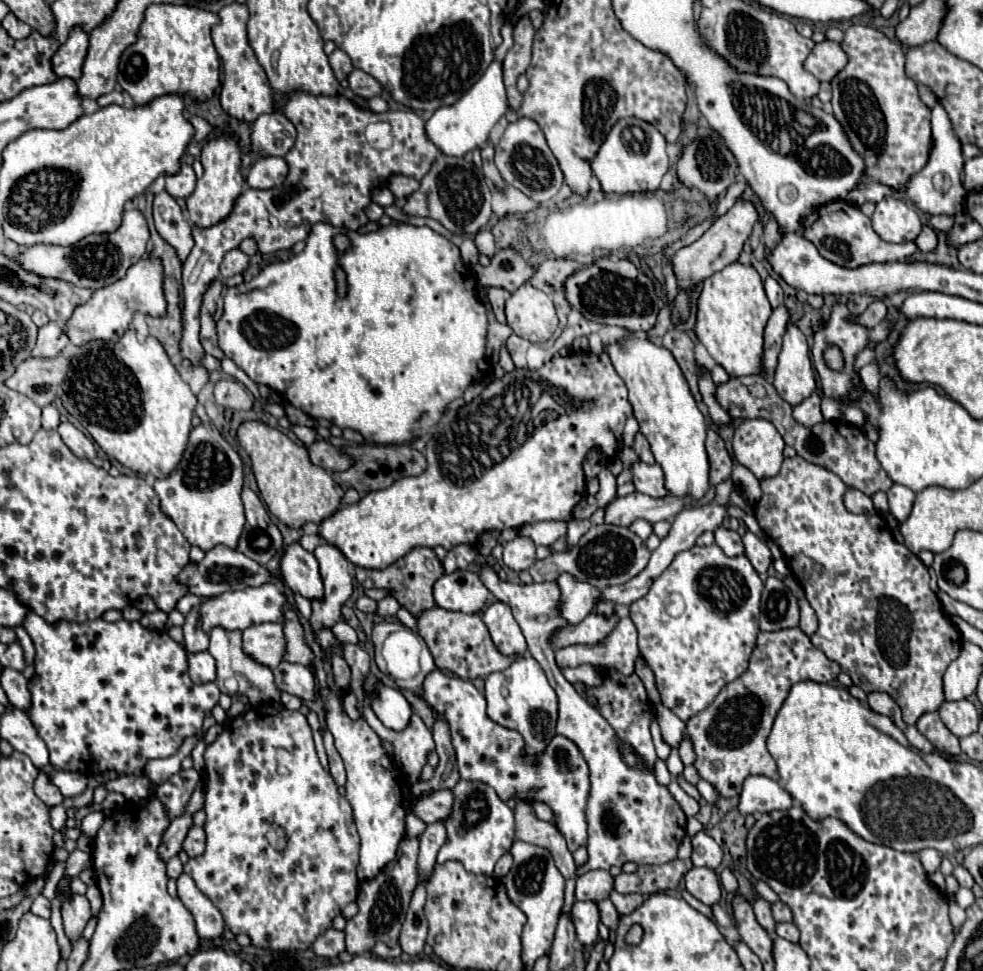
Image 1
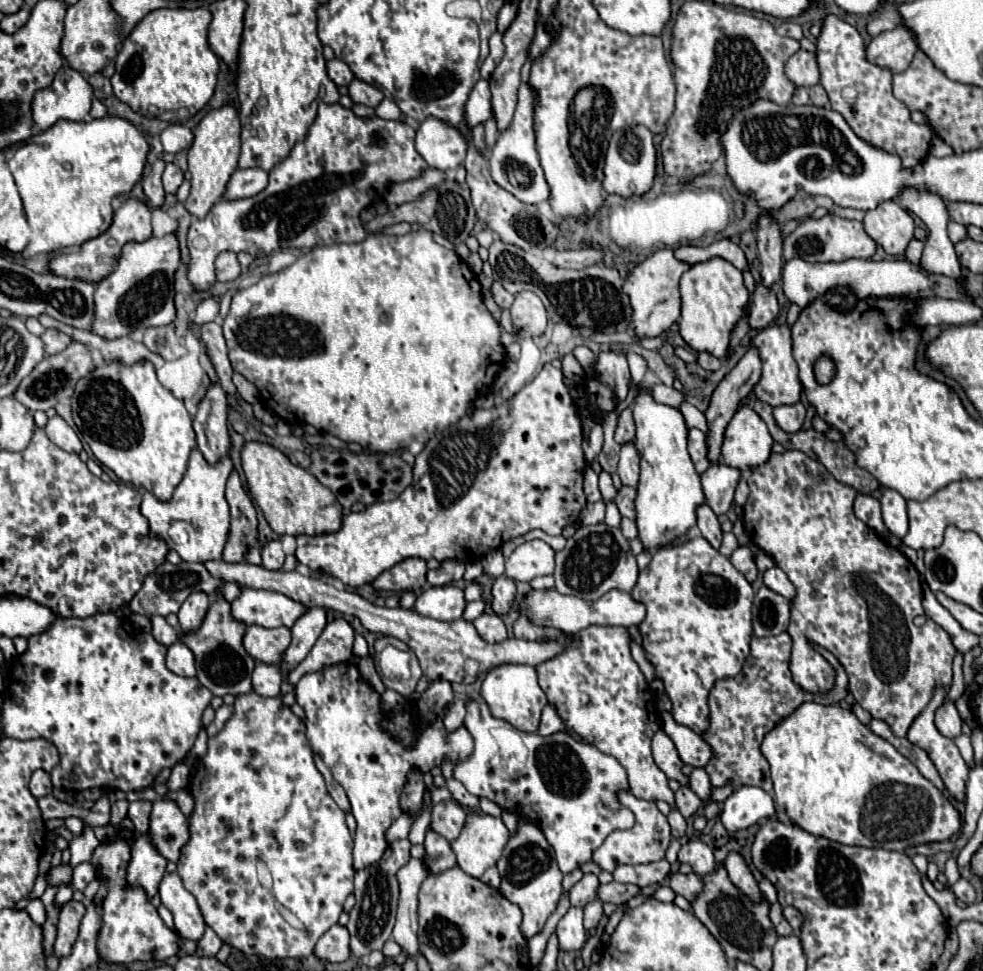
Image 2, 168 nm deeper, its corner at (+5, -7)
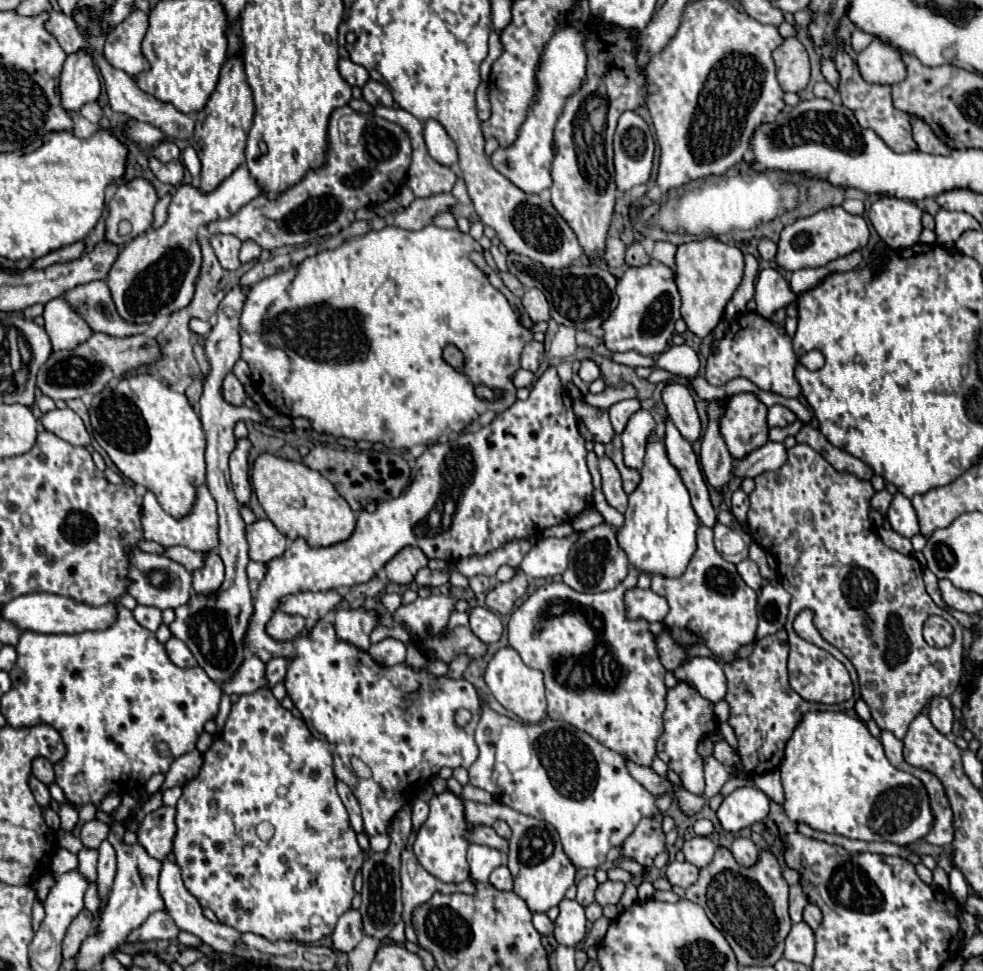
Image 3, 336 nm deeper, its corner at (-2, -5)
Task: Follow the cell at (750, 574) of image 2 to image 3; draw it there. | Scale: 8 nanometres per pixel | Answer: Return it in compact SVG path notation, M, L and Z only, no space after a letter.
M744 559L736 565L738 573L742 575L742 579L746 581L746 585L750 585L754 591L760 591L760 585L762 585L762 577L760 577L760 571L758 571L758 565L752 561L752 559Z

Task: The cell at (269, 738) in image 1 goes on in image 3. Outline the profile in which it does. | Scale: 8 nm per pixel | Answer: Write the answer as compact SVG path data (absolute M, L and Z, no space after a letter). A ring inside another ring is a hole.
M258 689L256 693L240 695L240 699L232 705L230 715L226 719L226 725L222 729L222 735L204 753L204 765L202 765L200 773L182 787L182 797L176 805L176 827L178 827L178 833L174 837L174 849L172 851L176 855L176 863L182 869L182 879L184 879L186 889L200 901L202 907L212 909L220 923L234 927L240 933L256 933L256 935L272 941L272 943L276 943L276 941L318 943L322 937L332 935L332 931L338 923L338 917L350 909L350 903L352 903L352 897L354 897L352 881L362 867L364 855L362 855L362 849L356 841L356 833L350 825L348 811L346 811L342 799L336 793L336 777L334 777L334 771L332 771L332 755L320 739L312 737L312 733L308 731L308 727L302 719L294 717L288 709L282 707L282 703L272 695L270 689ZM262 821L272 823L274 829L276 829L274 837L268 843L260 841L258 835L256 835L256 825L262 823Z

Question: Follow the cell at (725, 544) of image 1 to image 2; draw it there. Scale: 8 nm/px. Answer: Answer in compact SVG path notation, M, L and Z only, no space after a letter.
M703 503L701 507L697 507L697 527L699 527L701 535L703 535L715 549L719 549L723 533L721 533L717 515L715 515L705 503Z

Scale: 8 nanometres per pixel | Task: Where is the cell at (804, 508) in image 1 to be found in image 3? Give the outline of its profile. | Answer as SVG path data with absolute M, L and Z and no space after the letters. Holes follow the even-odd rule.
M798 443L788 451L788 461L778 471L762 473L754 481L756 489L750 493L748 531L752 539L764 549L766 543L770 543L770 551L778 559L778 579L784 585L784 589L792 595L788 621L794 621L794 617L802 609L814 611L814 625L820 631L820 635L836 649L840 649L854 665L860 681L860 693L866 705L870 707L872 719L878 723L880 729L888 729L898 739L902 739L908 731L908 725L932 697L942 695L946 689L948 695L952 695L958 687L964 667L964 631L960 623L948 611L938 609L926 593L922 583L922 567L918 559L886 547L876 527L870 525L868 501L874 495L874 489L868 481L862 481L850 473L838 473L820 453L816 453L812 447L804 443ZM930 615L940 615L948 623L952 623L954 641L950 647L938 649L930 647L924 641L922 627Z

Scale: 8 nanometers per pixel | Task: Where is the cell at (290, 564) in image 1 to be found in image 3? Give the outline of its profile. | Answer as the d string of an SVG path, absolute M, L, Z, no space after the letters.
M256 521L254 525L246 527L246 539L250 545L250 559L270 563L272 559L278 559L286 551L286 537L274 527L272 521Z

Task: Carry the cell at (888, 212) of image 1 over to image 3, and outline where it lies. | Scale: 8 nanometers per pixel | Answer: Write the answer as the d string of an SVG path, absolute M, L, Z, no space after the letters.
M880 197L870 207L870 223L892 251L902 251L918 243L922 233L922 209L912 201Z

